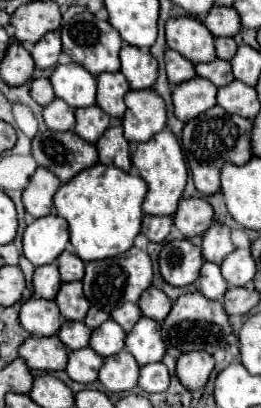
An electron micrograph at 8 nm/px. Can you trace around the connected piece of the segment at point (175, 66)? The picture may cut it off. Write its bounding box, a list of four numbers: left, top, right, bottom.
[164,50,196,84]

